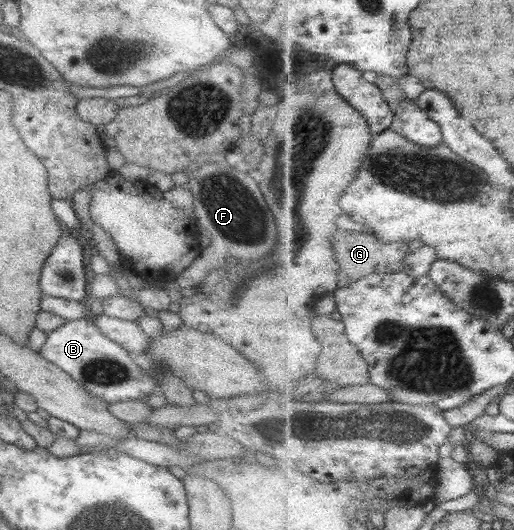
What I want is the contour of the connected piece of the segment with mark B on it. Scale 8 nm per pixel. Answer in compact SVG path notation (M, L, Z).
M89 318L66 320L55 330L46 333L45 342L38 353L106 404L141 400L158 391L156 380L144 374L141 367L133 361L132 355L101 334Z

